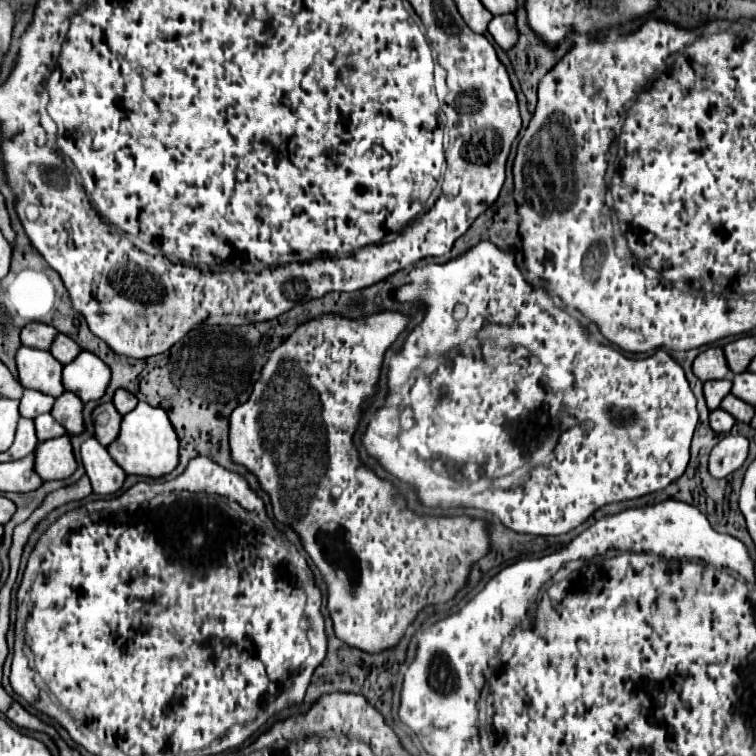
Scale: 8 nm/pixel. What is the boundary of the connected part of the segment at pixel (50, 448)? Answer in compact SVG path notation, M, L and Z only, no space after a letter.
M64 434L60 438L50 438L40 442L34 452L34 470L46 480L64 480L74 474L76 460L72 454L70 438Z

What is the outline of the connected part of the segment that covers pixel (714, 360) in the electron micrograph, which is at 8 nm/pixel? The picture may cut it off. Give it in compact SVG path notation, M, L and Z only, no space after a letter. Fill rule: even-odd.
M712 346L704 352L700 352L694 360L694 374L706 382L706 380L718 380L718 378L726 378L728 374L728 364L724 358L724 352L720 346Z

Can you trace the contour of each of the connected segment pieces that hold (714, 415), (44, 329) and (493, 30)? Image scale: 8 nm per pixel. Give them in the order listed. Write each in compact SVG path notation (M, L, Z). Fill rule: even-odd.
M718 408L718 410L712 410L712 412L710 412L710 426L712 426L714 432L724 432L724 434L728 434L734 424L736 424L734 416L728 414L726 410L720 410L720 408Z
M32 322L32 324L26 324L22 328L20 338L22 338L22 344L24 346L38 348L38 350L48 350L56 334L58 334L58 330L54 326L40 324L40 322Z
M500 14L494 16L488 24L488 32L492 34L494 42L502 48L502 50L510 50L516 40L518 40L518 30L516 30L516 18L514 14Z

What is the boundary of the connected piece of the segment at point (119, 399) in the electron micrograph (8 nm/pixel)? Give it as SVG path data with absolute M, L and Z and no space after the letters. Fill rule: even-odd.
M120 388L120 390L114 392L114 406L116 406L116 410L118 410L120 414L128 414L136 404L138 404L136 396L130 394L128 390L122 390L122 388Z

